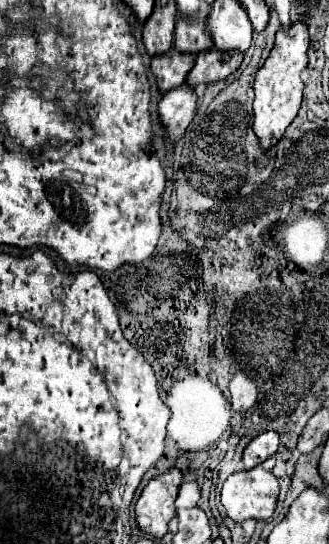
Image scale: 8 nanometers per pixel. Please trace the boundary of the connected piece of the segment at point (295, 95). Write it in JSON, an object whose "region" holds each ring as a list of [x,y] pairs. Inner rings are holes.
{"region":[[[303,20],[293,22],[289,28],[279,28],[275,46],[267,58],[267,62],[259,68],[255,76],[255,100],[253,100],[253,130],[261,140],[263,150],[273,146],[285,132],[285,128],[293,122],[299,112],[301,96],[303,96],[303,80],[301,74],[307,70],[307,50],[311,46],[311,38],[307,34],[307,24]]]}

